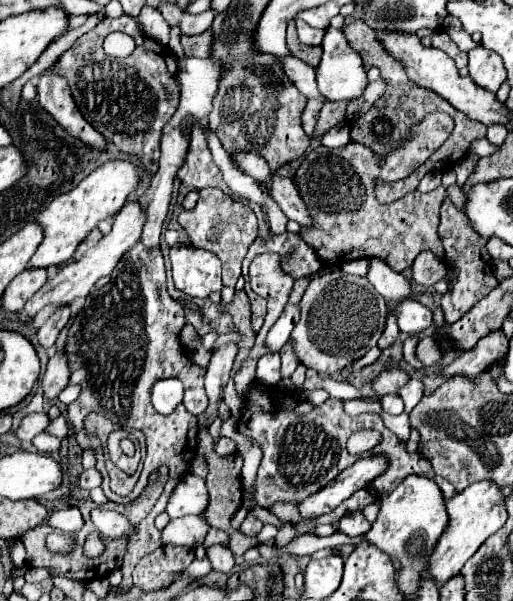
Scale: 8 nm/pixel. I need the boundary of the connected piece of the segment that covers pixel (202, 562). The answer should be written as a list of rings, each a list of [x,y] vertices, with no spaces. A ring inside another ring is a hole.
[[[204,557],[204,559],[196,559],[196,561],[192,561],[192,565],[186,569],[186,571],[182,571],[182,575],[194,575],[194,577],[204,577],[204,575],[208,575],[212,571],[212,565],[210,565],[210,561],[208,561],[208,557]]]

